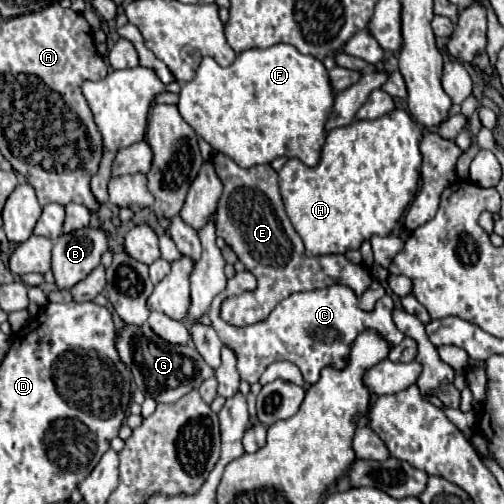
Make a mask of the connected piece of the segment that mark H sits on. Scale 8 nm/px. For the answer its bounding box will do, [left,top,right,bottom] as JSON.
[280,109,420,255]

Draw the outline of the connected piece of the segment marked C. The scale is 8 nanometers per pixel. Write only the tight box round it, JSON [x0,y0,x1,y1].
[208,271,404,383]

